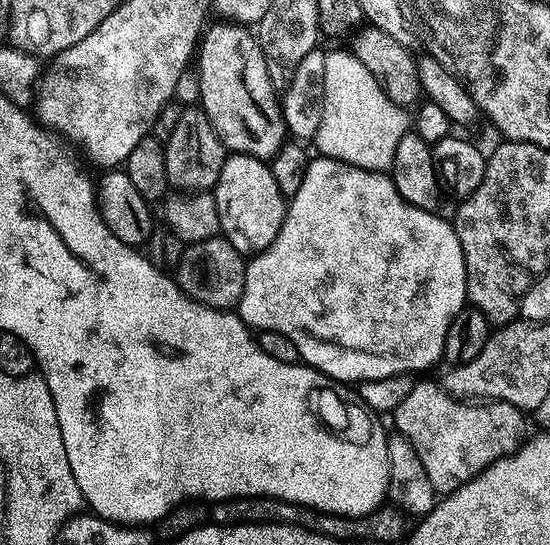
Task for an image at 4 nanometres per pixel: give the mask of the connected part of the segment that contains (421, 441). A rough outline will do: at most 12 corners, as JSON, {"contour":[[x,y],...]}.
{"contour":[[417,381],[394,412],[437,495],[525,441],[525,411]]}

